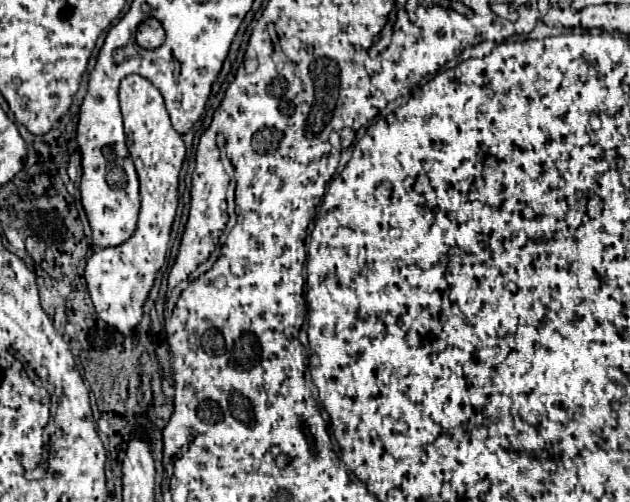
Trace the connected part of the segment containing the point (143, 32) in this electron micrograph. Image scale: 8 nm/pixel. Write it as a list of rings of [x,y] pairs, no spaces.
[[[152,17],[144,19],[138,25],[136,43],[140,47],[144,47],[144,49],[156,49],[156,47],[160,47],[164,43],[164,29],[162,29],[162,25],[156,19],[152,19]]]

